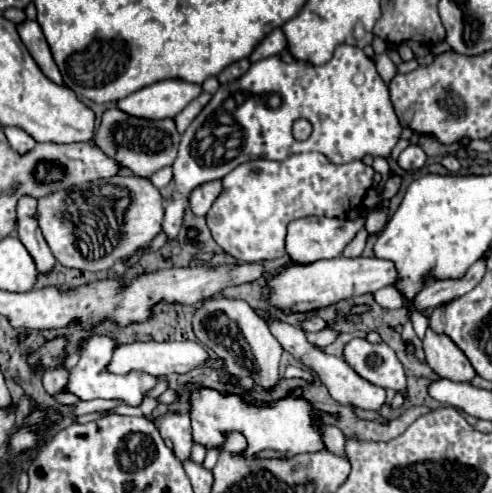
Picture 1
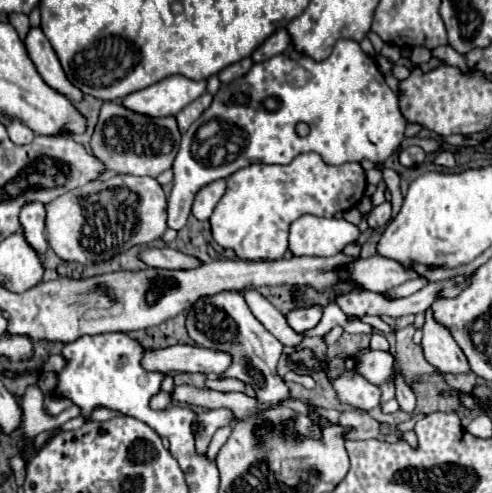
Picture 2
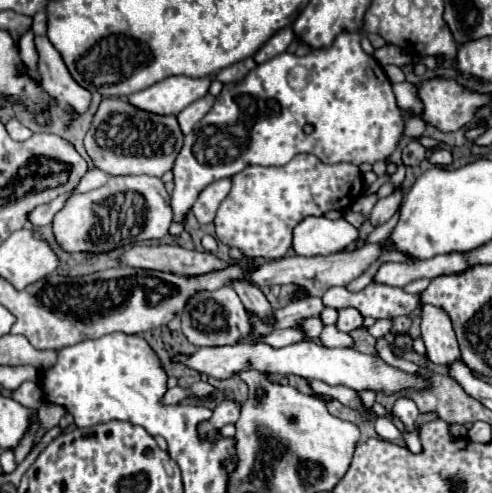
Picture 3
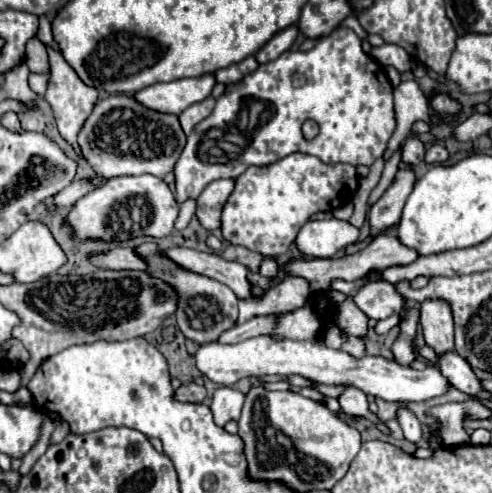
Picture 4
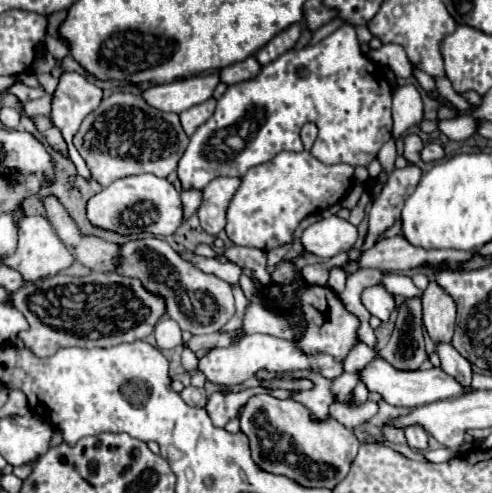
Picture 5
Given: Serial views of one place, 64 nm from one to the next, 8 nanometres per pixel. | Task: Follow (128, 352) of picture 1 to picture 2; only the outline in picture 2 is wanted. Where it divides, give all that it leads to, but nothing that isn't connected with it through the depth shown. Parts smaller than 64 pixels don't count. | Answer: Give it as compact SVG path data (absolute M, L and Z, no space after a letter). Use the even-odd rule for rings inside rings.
M176 344L166 348L144 348L142 366L148 372L204 372L220 374L230 366L230 356L226 352L214 352L202 346Z

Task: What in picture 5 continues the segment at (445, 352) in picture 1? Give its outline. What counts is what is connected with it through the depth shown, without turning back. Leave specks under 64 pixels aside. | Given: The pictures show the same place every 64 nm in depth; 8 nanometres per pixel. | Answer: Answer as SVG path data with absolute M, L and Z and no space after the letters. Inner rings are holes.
M430 282L430 286L424 290L422 312L424 312L422 322L432 342L434 344L452 342L456 304L436 282Z

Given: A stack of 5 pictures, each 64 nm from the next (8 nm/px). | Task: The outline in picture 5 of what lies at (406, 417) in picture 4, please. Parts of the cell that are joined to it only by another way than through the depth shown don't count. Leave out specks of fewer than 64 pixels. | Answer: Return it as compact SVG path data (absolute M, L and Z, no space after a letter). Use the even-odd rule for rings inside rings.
M410 424L404 428L404 434L406 434L406 440L412 448L416 450L424 450L428 446L428 436L424 432L424 428L420 428L418 424Z

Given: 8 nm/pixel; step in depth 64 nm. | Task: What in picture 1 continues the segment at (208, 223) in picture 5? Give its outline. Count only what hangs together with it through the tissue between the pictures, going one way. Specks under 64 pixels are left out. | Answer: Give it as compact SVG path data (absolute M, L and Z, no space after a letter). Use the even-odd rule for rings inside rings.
M212 180L212 182L206 182L206 184L200 184L196 186L192 192L190 192L190 208L196 216L206 216L208 208L212 206L212 202L216 200L216 196L222 192L222 184L220 180Z

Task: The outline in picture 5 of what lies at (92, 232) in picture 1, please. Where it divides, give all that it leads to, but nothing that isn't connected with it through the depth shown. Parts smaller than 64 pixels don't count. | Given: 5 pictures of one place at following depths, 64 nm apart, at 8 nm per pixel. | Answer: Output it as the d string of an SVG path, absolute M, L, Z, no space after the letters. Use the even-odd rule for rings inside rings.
M140 174L140 176L120 178L110 186L106 186L96 196L92 196L86 202L86 214L92 226L102 230L114 230L122 236L130 236L134 232L168 236L174 234L176 228L182 224L182 202L180 202L180 192L166 178Z

